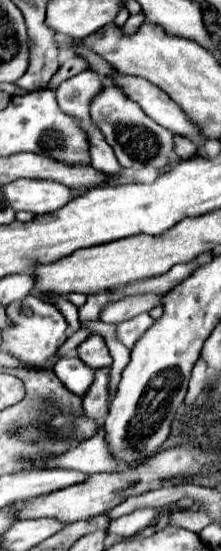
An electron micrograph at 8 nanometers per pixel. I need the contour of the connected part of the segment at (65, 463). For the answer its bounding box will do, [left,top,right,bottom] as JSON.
[32,429,119,475]

